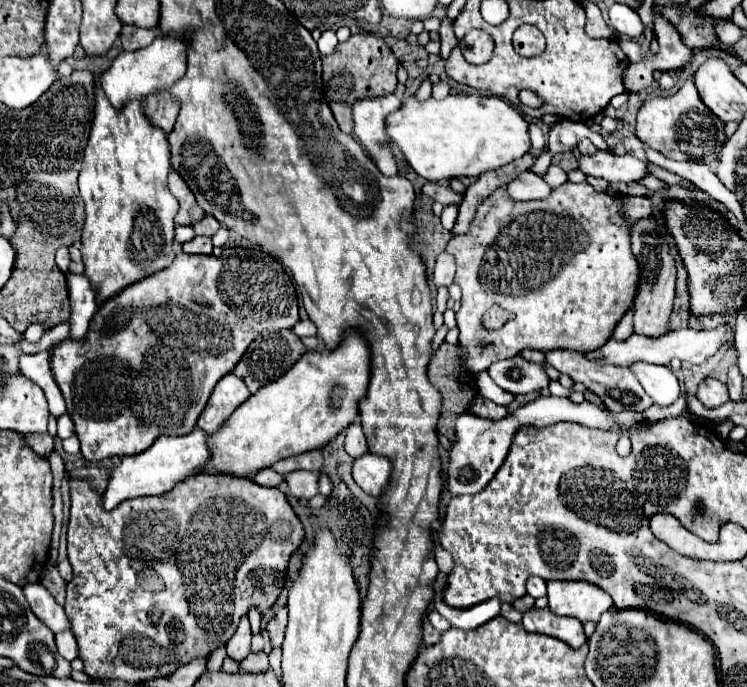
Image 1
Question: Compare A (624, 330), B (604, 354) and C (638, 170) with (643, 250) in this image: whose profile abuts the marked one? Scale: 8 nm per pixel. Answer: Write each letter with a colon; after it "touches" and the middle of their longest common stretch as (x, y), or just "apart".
A: touches (632, 320)
B: touches (651, 336)
C: apart

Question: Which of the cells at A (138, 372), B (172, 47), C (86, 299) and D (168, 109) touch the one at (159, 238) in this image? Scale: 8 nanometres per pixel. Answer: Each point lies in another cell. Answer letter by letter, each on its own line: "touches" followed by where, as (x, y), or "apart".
A: touches (140, 280)
B: touches (111, 103)
C: touches (92, 287)
D: touches (150, 120)

